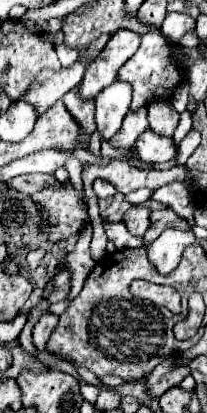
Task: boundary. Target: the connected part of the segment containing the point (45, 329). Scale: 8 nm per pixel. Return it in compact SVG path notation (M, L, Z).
M43 314L43 316L37 320L37 324L33 326L33 344L35 344L35 348L37 348L39 352L45 352L45 350L47 350L45 344L47 344L47 340L49 340L49 334L51 334L53 328L57 326L57 320L59 320L59 316L55 316L55 314Z

